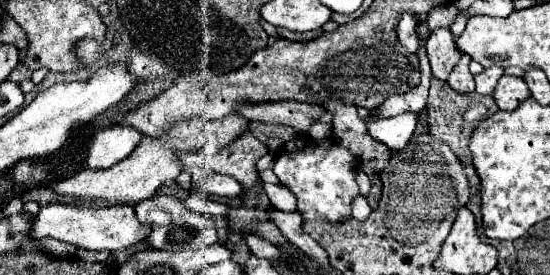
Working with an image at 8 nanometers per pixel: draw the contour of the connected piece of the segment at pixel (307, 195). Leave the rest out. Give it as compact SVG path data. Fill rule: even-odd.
M296 135L278 153L276 165L274 165L272 171L278 175L280 183L284 187L288 187L298 197L298 211L302 213L304 219L322 219L322 217L326 217L328 221L342 221L342 219L348 219L350 217L352 199L354 199L354 195L358 195L358 185L354 181L354 171L358 169L358 165L360 165L358 157L354 157L338 141L332 141L332 139L318 141L318 139L310 137L310 135Z

